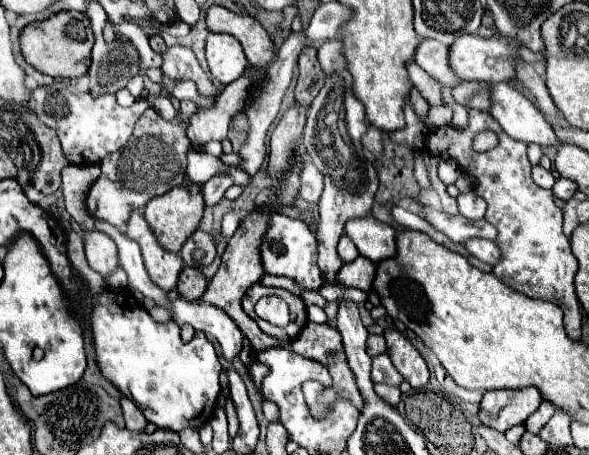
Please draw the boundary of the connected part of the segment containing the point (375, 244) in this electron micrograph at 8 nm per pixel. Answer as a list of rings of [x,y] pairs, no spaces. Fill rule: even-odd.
[[[359,217],[345,223],[343,233],[355,243],[359,255],[373,263],[395,255],[395,229],[373,217]]]

